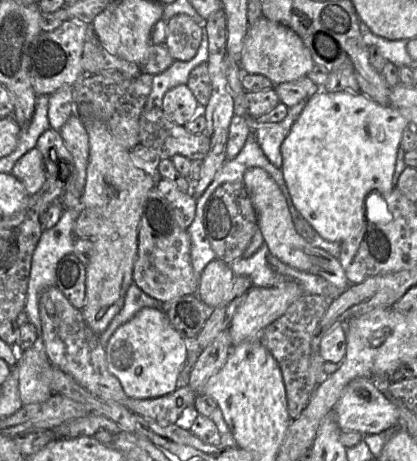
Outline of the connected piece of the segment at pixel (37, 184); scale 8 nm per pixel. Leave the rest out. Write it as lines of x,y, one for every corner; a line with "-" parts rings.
36,147
29,150
16,161
10,173
22,182
29,195
39,191
46,179
41,152

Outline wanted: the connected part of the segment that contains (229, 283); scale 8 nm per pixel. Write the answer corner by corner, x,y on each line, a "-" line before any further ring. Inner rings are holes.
213,259
203,269
197,295
210,309
222,302
233,286
234,274
229,265
219,259

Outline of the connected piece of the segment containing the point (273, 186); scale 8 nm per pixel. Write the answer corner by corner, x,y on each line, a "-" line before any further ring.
252,167
245,171
243,182
247,188
258,217
258,228
271,253
291,267
318,275
338,288
346,288
349,282
338,258
322,248
309,244
295,229
286,199
279,186
267,171

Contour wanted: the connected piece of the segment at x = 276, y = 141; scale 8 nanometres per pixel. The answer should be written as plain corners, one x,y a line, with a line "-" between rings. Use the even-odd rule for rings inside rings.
307,100
288,108
287,116
277,123
257,123
254,121
255,139
265,156
277,168
282,167
281,144
292,125
302,112

